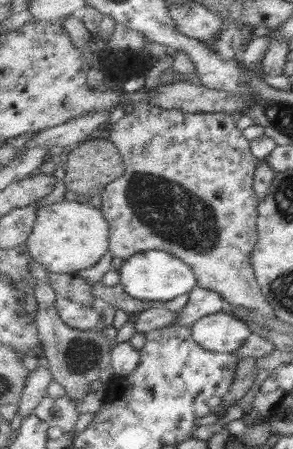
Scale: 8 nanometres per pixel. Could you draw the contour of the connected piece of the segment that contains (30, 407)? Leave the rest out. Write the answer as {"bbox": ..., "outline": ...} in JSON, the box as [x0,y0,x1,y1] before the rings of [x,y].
{"bbox":[18,366,52,419],"outline":[[[38,366],[34,371],[31,371],[26,389],[18,403],[18,414],[24,416],[23,419],[34,414],[37,405],[48,396],[52,381],[52,373],[46,367]]]}

